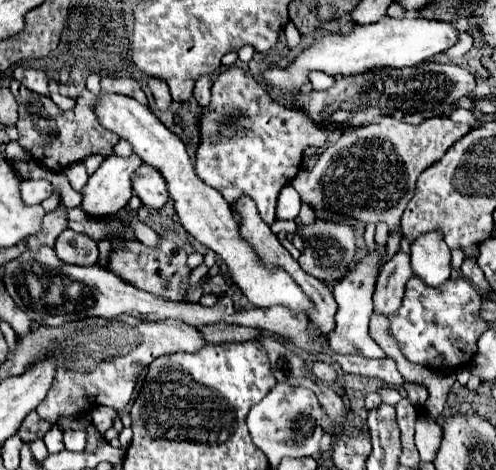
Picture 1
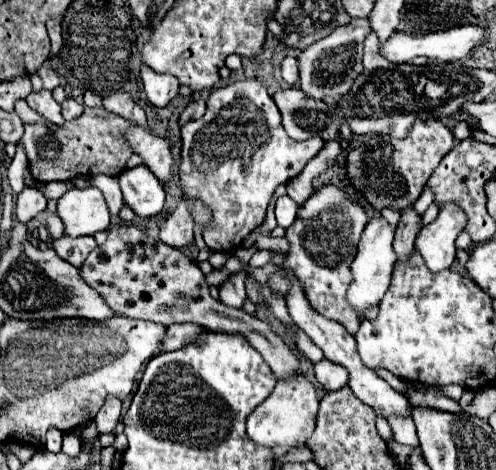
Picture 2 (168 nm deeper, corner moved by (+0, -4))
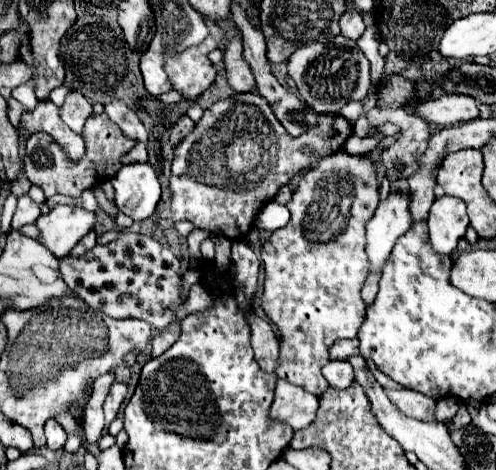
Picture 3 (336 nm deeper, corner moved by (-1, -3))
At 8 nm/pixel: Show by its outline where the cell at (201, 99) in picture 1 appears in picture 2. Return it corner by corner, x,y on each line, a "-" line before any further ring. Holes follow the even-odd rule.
198,98
198,100
194,100
192,104
186,106
186,110
184,110
182,116
180,116
180,122
188,122
188,120
202,118
204,112
206,112
206,100
204,100
204,98

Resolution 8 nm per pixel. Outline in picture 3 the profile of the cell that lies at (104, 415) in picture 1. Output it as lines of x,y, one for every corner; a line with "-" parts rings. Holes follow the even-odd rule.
115,381
115,383
111,385
111,391
109,391
109,395
107,395
107,399
105,399
105,405
103,405
105,425
109,425
109,423
117,417
117,411
119,411
119,407
121,407
125,395
127,395
127,383

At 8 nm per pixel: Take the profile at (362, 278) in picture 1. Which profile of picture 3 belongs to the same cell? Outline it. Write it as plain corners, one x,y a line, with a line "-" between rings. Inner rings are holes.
395,191
379,203
373,219
367,223
367,255
371,269
383,267
395,241
411,229
411,213
407,211
411,193

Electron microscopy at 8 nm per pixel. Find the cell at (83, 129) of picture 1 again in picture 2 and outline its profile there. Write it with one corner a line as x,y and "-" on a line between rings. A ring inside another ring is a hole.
26,100
16,102
16,114
24,122
24,136
20,140
20,146
24,148
30,172
36,182
54,182
54,180
72,180
76,176
92,176
92,174
108,174
118,176
124,172
128,158
132,156
130,146
122,138
122,132
130,126
130,122
122,120
122,116
114,116
112,112
106,112
106,108
90,108
84,106
82,116
78,116
74,122
64,122
62,126
50,124
38,112
34,112

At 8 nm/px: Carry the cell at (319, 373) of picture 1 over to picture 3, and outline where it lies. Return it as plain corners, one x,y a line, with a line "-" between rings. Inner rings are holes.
329,361
323,367
323,375
335,389
345,389
353,383
353,367
349,361

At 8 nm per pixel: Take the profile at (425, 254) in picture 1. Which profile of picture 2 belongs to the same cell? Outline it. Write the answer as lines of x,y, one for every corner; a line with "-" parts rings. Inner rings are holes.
448,204
440,210
438,218
424,226
416,236
414,248
424,258
430,272
448,270
456,258
456,236
466,226
466,214
462,208

